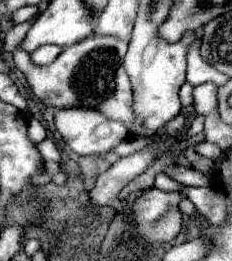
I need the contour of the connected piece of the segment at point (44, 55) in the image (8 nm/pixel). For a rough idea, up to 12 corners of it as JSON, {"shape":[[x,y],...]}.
{"shape":[[60,46],[36,48],[30,54],[34,64],[54,62],[62,48]]}

